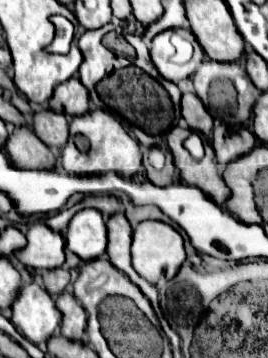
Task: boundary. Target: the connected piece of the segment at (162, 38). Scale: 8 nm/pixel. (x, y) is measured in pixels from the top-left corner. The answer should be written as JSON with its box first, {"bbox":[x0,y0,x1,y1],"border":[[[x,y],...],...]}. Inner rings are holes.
{"bbox":[151,28,203,82],"border":[[[169,28],[169,30],[159,32],[159,34],[153,38],[153,42],[151,42],[151,60],[153,60],[153,64],[157,66],[157,70],[161,72],[161,76],[165,76],[165,78],[171,80],[171,82],[179,82],[179,80],[191,76],[191,74],[197,70],[197,66],[199,66],[201,60],[203,60],[203,48],[199,46],[199,42],[195,40],[195,36],[193,36],[189,30],[181,30],[181,34],[185,34],[189,40],[193,40],[193,44],[195,44],[195,54],[193,54],[191,62],[187,62],[187,64],[183,64],[183,66],[173,64],[173,62],[171,62],[171,56],[175,54],[175,48],[173,48],[173,44],[171,44],[171,34],[173,34],[173,32],[177,32],[177,30]]]}

